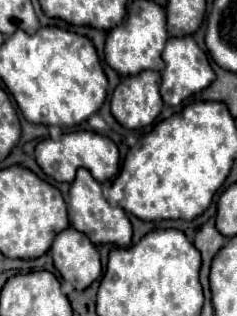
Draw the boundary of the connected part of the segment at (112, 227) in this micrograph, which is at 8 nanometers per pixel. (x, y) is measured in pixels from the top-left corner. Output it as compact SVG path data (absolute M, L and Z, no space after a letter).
M83 167L77 171L75 181L71 183L69 219L71 219L71 225L75 227L75 223L77 223L77 231L85 231L85 235L89 235L89 239L93 239L95 245L101 245L101 243L113 243L113 245L119 245L119 247L131 245L133 227L131 227L127 213L121 211L119 207L111 207L107 203L107 199L101 195L101 185Z

